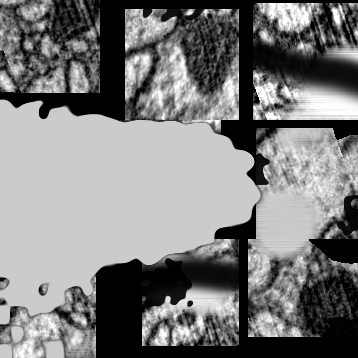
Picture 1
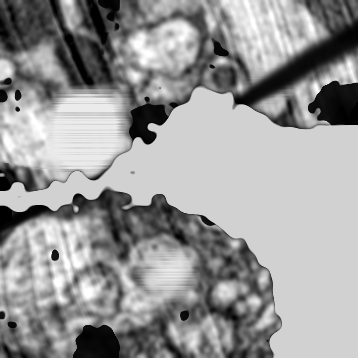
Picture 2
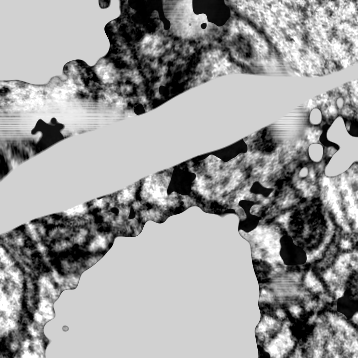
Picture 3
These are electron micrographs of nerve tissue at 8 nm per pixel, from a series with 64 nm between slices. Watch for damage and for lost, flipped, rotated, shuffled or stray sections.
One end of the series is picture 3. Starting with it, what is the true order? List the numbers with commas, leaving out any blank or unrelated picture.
3, 1, 2

